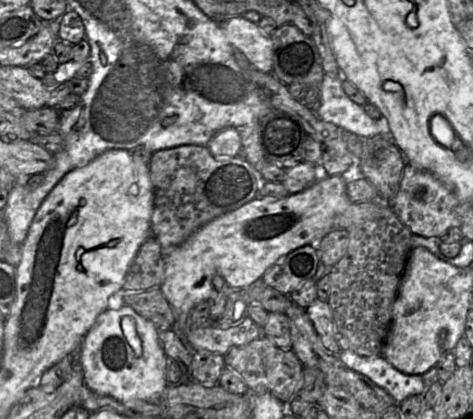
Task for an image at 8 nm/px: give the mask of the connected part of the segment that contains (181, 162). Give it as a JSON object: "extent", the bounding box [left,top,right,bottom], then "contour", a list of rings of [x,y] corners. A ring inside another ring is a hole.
{"extent":[149,145,262,255],"contour":[[[201,145],[155,151],[149,169],[154,193],[150,235],[157,239],[164,255],[183,244],[205,224],[257,198],[262,183],[260,173],[245,159],[216,158],[207,146]]]}

